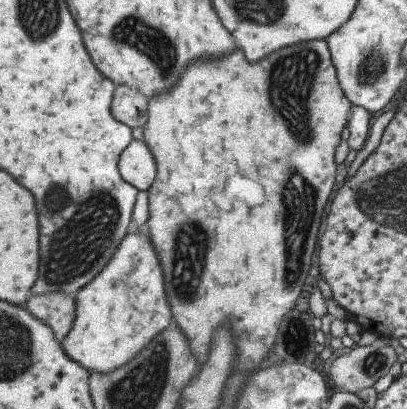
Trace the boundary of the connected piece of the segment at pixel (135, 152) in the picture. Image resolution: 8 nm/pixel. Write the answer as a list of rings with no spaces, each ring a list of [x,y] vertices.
[[[132,140],[119,155],[117,163],[120,177],[136,188],[146,191],[153,182],[156,173],[156,164],[142,140]]]

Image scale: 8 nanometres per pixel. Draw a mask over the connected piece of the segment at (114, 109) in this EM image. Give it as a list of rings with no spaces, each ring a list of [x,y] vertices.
[[[115,88],[113,100],[111,100],[111,114],[117,118],[117,122],[128,126],[130,129],[135,126],[142,126],[147,120],[146,96],[133,92],[129,88]]]

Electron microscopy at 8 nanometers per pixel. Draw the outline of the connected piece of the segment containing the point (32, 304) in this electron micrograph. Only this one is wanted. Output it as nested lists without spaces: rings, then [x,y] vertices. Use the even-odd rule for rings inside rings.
[[[63,293],[30,295],[23,308],[50,327],[58,342],[69,332],[74,319],[73,296]]]

